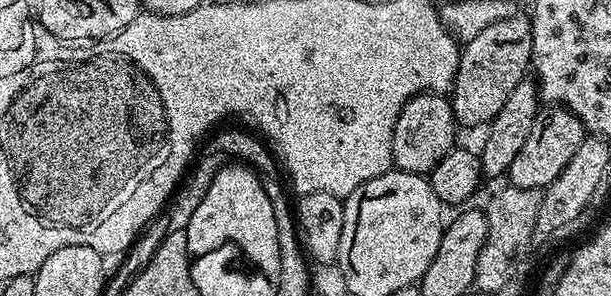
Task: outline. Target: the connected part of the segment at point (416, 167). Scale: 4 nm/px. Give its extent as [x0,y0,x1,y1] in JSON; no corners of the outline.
[391,93,457,176]

